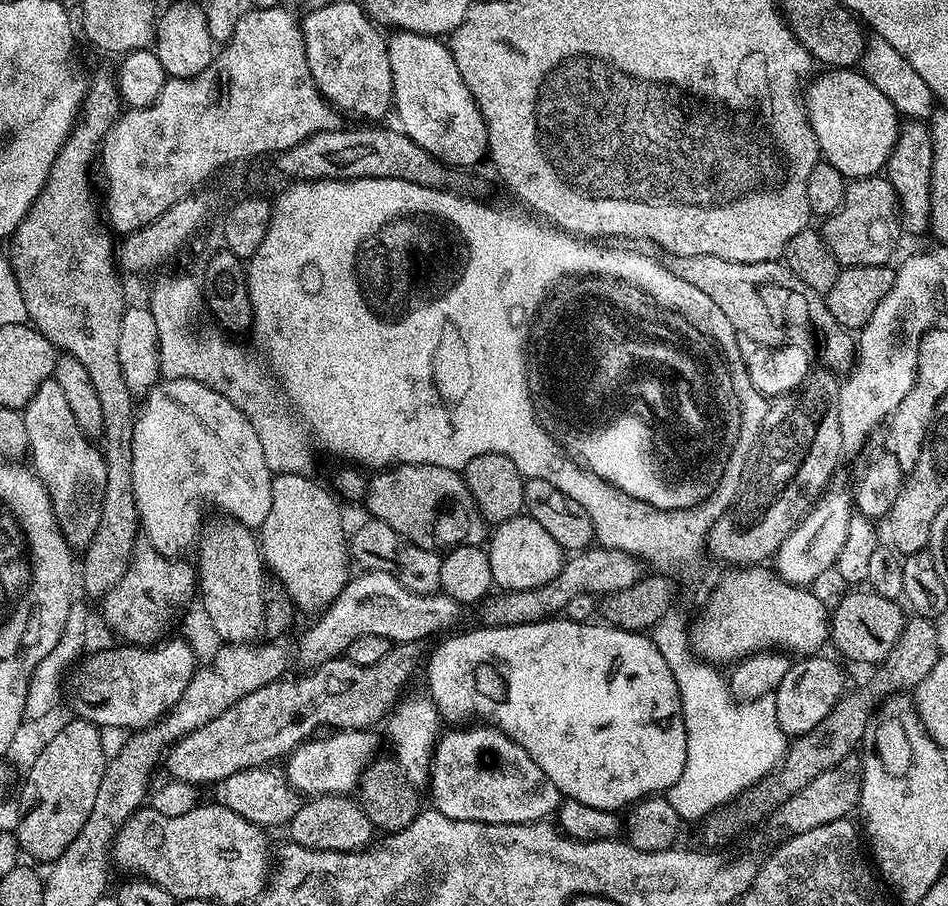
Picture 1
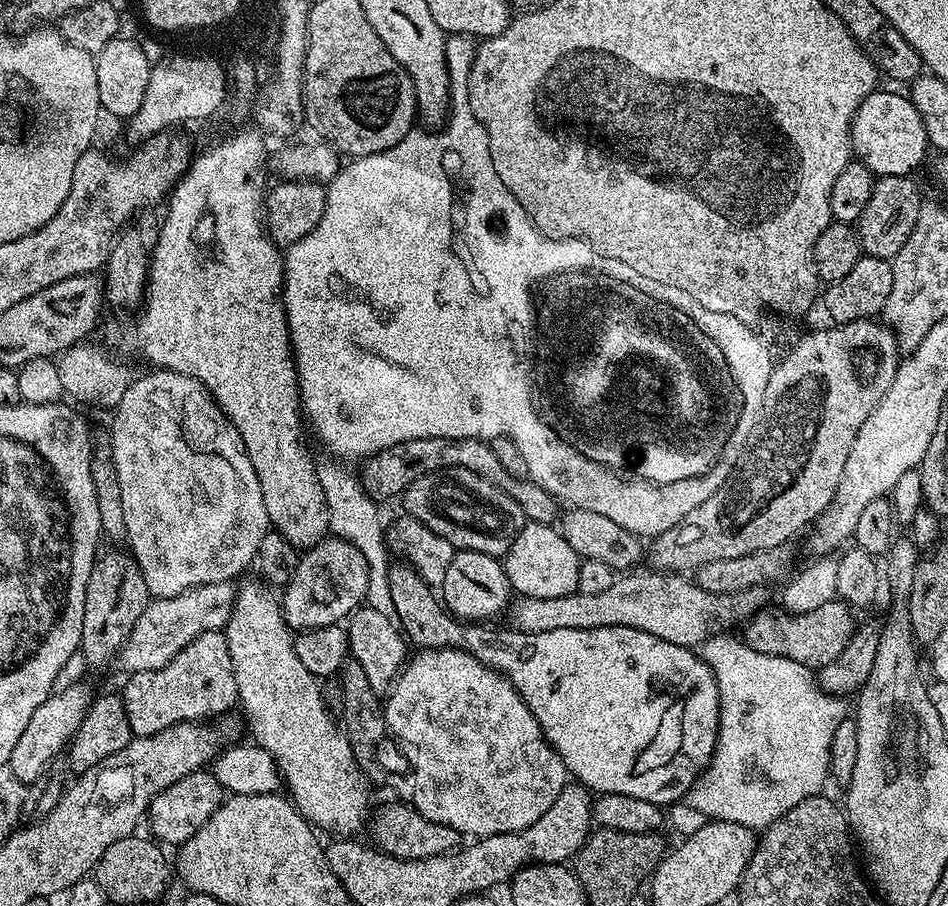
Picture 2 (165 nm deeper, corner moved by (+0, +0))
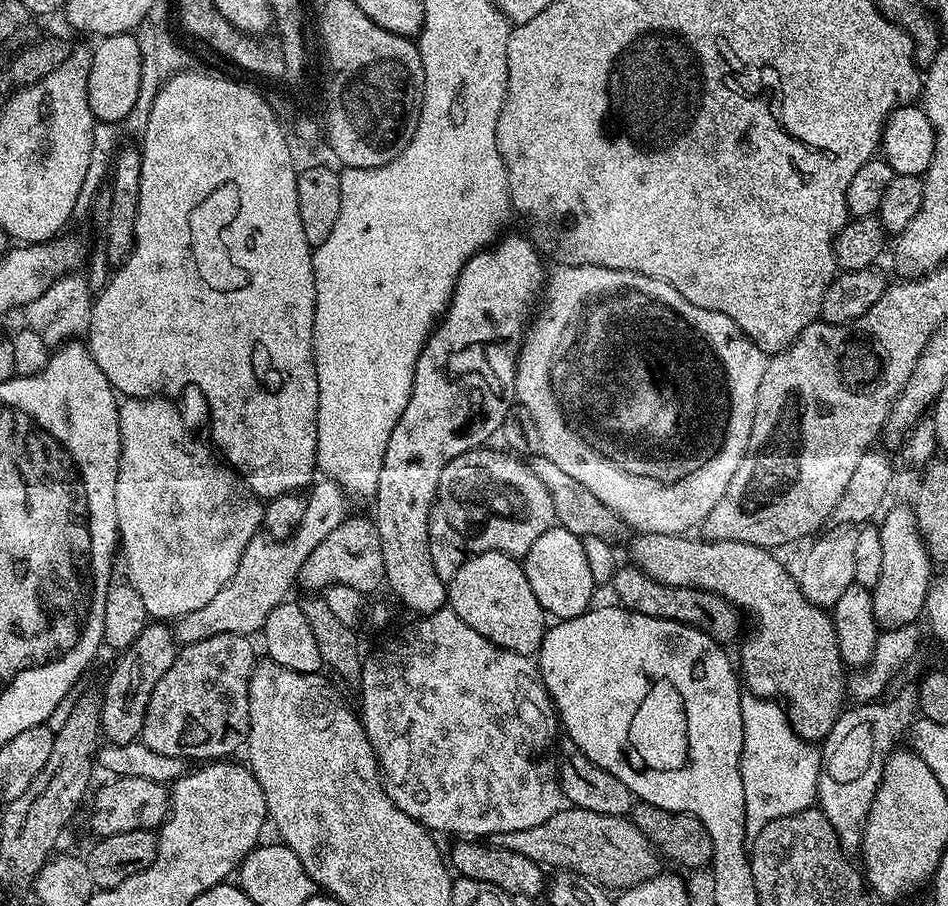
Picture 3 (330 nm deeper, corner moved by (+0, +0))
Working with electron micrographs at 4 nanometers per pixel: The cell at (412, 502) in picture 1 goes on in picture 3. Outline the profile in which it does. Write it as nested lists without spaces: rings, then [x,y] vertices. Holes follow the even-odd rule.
[[[481,446],[470,449],[466,454],[458,454],[450,462],[446,462],[446,470],[438,478],[435,507],[464,537],[464,543],[473,553],[501,552],[507,556],[523,558],[530,546],[546,534],[546,530],[554,527],[556,515],[554,504],[550,502],[550,490],[542,486],[538,474],[534,474],[523,459],[509,454],[507,451],[495,452],[492,446]]]

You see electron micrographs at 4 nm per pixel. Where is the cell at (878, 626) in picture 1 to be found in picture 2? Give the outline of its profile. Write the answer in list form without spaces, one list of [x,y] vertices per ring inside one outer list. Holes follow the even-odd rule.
[[[839,598],[809,612],[789,614],[783,610],[768,611],[757,612],[743,625],[743,643],[762,654],[785,656],[813,670],[825,668],[839,658],[842,650],[846,650],[846,646],[852,641],[858,627],[858,620],[852,617],[853,609]]]

